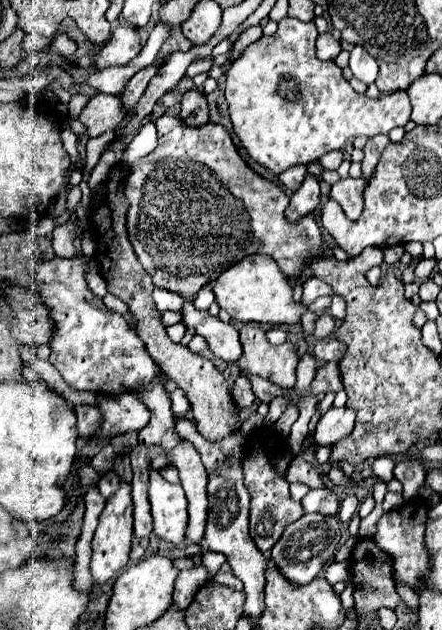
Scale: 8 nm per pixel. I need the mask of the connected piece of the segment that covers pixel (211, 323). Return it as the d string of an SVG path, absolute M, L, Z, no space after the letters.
M185 300L183 306L183 324L197 330L207 340L209 350L225 360L225 362L237 362L243 354L241 342L239 342L239 330L233 324L221 322L217 316L211 316L209 312L201 312L193 306L193 302Z

